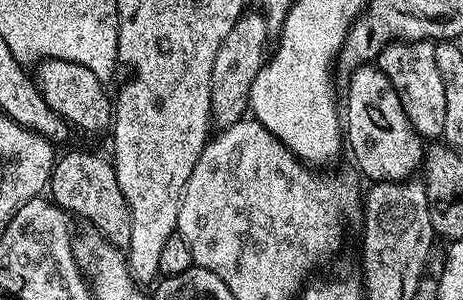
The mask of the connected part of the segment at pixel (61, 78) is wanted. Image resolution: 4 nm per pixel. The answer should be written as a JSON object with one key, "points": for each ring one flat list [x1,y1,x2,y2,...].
{"points":[[42,59,35,67,35,82,41,95,47,101,47,105,55,109,55,113,59,113,59,117,63,117,70,128,77,130,78,127,89,135,97,135,100,131,108,132,112,128,114,100,111,98,111,91,101,84,104,83,102,76,91,73,87,65,68,63,62,59]]}

